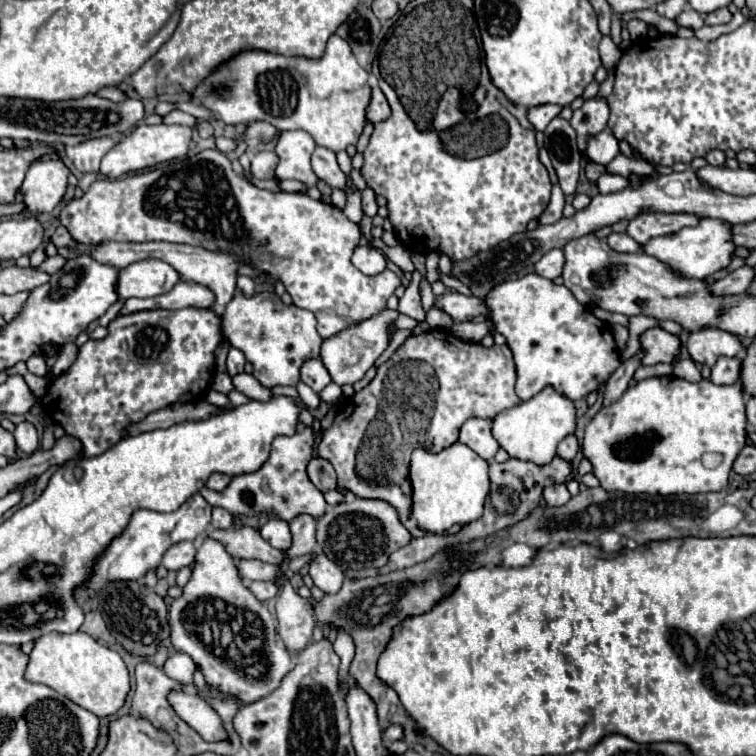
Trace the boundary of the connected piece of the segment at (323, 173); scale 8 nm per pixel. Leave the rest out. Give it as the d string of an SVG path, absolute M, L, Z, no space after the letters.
M317 146L311 158L311 166L313 172L317 174L317 178L325 180L333 192L331 192L331 200L337 208L343 208L347 202L347 176L341 172L337 160L335 160L335 152Z

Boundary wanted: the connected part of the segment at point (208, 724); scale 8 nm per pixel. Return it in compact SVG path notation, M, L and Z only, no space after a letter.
M173 692L169 696L171 706L175 712L191 726L195 728L205 740L223 740L227 732L223 730L221 718L215 714L215 710L199 698L195 692Z

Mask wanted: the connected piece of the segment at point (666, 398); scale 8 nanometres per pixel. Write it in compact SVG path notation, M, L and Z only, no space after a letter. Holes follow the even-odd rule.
M653 376L629 386L623 396L609 406L601 406L595 418L585 428L583 456L593 464L593 474L607 492L627 494L697 494L725 490L733 460L747 444L747 418L745 418L745 392L741 382L717 386L711 380L687 382L677 376ZM705 452L721 454L721 464L707 470L701 464Z

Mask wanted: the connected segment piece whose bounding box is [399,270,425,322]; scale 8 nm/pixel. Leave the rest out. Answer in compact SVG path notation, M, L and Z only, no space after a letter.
M415 270L411 276L411 284L405 288L403 296L399 298L399 312L423 322L425 320L425 310L421 306L421 296L419 296L421 274L418 270Z

